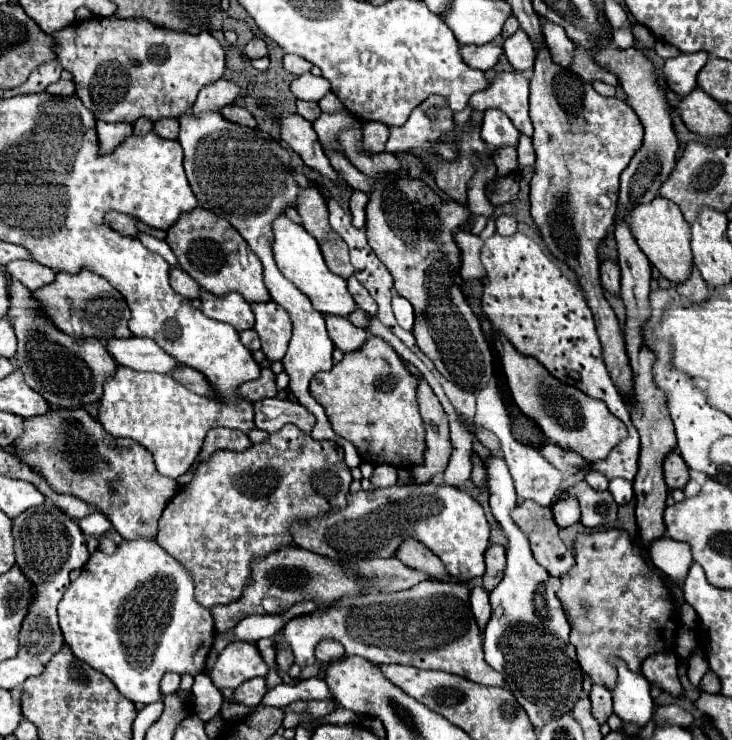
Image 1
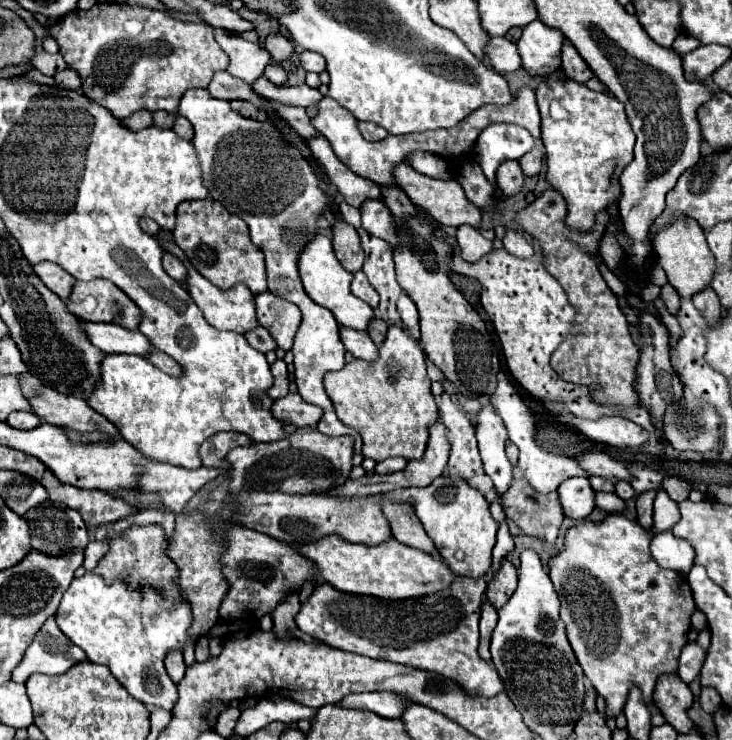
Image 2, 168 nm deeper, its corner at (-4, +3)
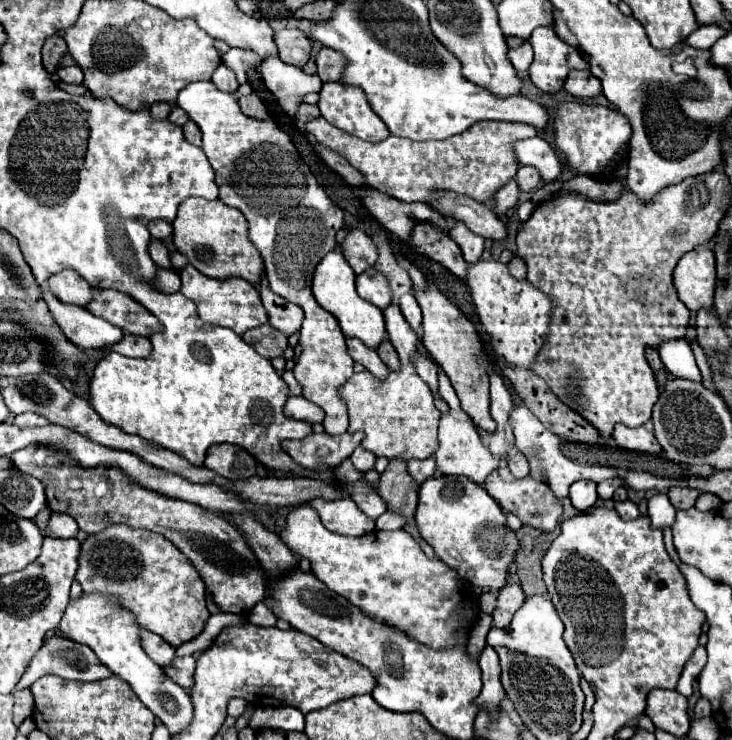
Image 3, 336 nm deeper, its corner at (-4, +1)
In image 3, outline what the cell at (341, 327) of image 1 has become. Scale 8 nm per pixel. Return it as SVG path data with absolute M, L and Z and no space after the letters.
M347 339L347 349L349 349L349 355L353 357L353 361L361 363L377 381L383 381L389 375L389 369L379 359L377 351L369 349L363 341L359 341L359 339Z

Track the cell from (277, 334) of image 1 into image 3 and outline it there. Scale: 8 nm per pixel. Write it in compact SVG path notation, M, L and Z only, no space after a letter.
M264 272L260 282L259 293L261 293L263 307L267 309L267 315L269 315L269 323L275 329L283 331L285 335L297 333L299 327L301 327L301 321L303 321L303 309L299 305L295 305L295 303L289 303L287 299L275 295L273 291L269 291Z

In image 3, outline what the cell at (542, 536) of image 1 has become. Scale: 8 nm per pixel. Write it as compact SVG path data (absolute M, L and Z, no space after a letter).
M503 463L495 471L491 471L491 475L487 475L485 489L507 513L517 515L523 521L523 525L531 525L541 531L553 531L559 525L559 517L563 513L561 501L553 495L553 491L543 481L535 481L533 477L517 479L511 475L509 467Z

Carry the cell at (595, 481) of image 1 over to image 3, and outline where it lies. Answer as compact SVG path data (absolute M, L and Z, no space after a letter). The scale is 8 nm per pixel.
M621 477L601 481L601 483L597 483L597 495L599 495L601 499L611 499L613 493L615 493L615 489L619 489L619 487L625 487L625 483L623 483Z

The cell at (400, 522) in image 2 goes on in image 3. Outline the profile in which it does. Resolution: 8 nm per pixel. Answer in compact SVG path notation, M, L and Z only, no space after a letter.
M393 459L387 469L381 473L381 481L377 485L379 495L387 501L387 507L403 513L407 519L413 517L417 509L417 491L419 485L407 473L407 463Z

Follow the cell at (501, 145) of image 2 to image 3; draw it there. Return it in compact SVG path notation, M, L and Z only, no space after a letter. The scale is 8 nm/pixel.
M543 137L517 141L515 153L517 153L521 165L537 167L543 183L553 183L553 181L559 179L563 161L557 157L555 149Z

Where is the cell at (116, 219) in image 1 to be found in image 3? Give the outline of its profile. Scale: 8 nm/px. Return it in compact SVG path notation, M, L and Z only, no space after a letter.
M157 219L157 221L151 221L149 223L149 233L155 239L167 239L173 233L173 227L171 227L171 223Z

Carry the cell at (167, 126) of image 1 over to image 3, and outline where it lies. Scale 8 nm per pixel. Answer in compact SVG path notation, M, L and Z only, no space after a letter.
M193 121L185 123L185 127L183 127L183 133L185 133L185 139L187 139L189 143L193 143L193 145L201 147L201 131L199 131L199 127L197 127Z

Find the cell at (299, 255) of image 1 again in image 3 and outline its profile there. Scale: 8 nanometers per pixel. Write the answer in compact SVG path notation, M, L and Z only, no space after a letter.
M331 251L327 253L321 263L315 269L315 277L313 277L313 295L317 299L317 303L327 309L331 315L335 315L335 319L339 321L345 337L355 337L361 339L367 347L377 349L381 361L391 369L391 371L399 371L399 357L395 347L389 341L383 341L387 337L385 333L385 321L383 321L383 313L379 307L375 307L373 303L363 301L357 291L355 291L355 273L349 267L347 259L343 257L341 251Z

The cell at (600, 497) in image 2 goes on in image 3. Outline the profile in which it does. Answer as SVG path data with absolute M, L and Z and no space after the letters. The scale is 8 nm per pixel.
M631 501L615 503L615 511L617 511L623 519L637 519L637 517L639 517L639 509L637 509L637 505L631 503Z

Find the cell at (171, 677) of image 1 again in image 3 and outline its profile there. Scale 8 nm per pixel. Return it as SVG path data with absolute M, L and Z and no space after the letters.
M141 629L141 631L139 631L139 637L143 639L143 647L145 647L147 655L149 655L157 665L163 667L163 665L169 665L169 663L173 661L175 649L173 649L167 641L163 641L159 635L155 635L155 633L147 631L147 629Z

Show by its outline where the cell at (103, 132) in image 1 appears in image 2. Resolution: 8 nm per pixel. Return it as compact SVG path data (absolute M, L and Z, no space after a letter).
M139 111L139 113L133 113L131 117L123 119L121 125L125 125L125 127L131 129L131 131L141 131L141 129L149 127L151 121L153 121L153 115L151 115L149 111Z

